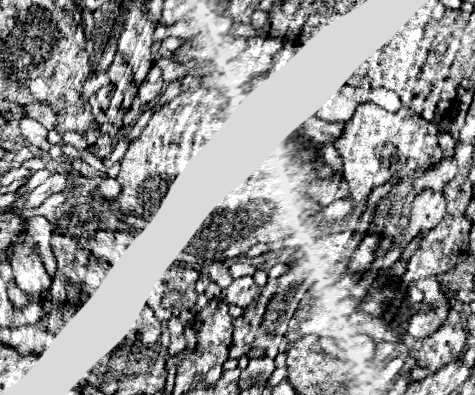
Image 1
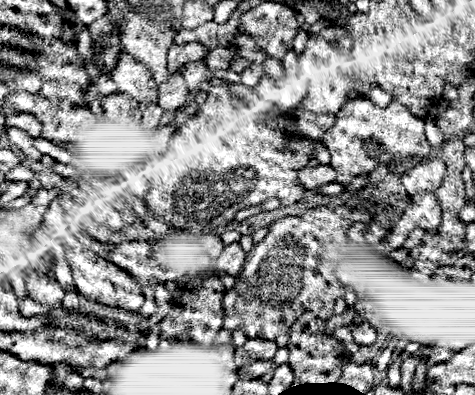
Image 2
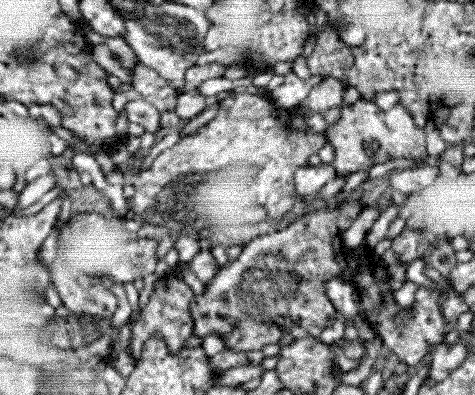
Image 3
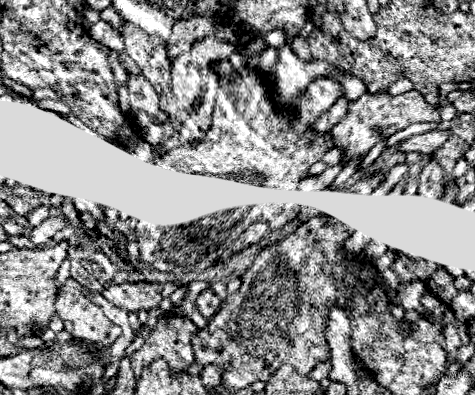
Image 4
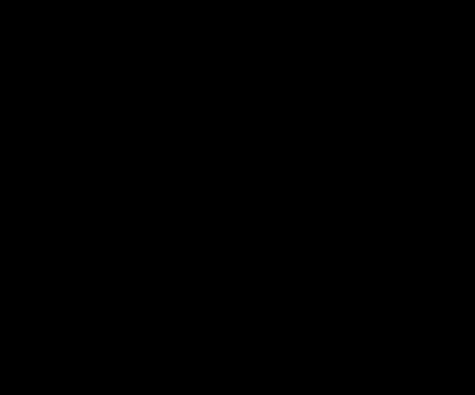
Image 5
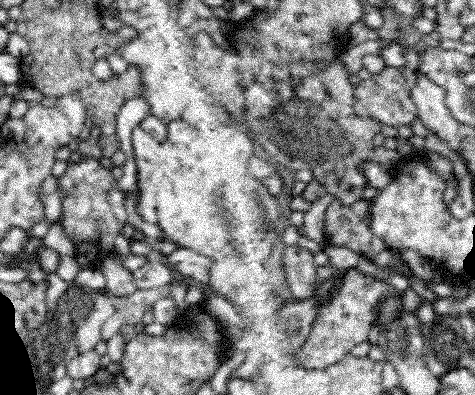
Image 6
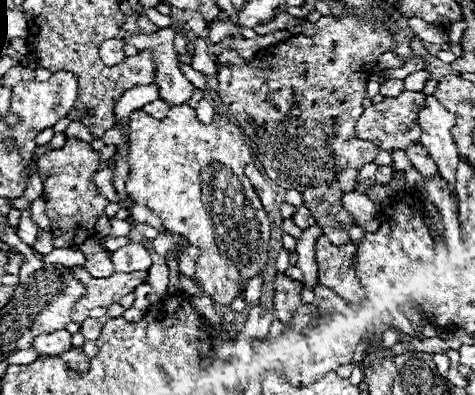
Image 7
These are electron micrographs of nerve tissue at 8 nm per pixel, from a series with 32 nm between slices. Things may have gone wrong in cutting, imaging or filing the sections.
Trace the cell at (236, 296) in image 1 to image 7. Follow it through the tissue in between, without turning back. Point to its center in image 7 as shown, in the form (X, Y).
(303, 216)

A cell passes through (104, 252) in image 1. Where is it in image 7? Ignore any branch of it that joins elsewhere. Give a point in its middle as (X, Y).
(288, 297)

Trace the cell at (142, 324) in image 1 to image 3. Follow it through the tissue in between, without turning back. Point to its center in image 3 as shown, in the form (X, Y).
(82, 293)

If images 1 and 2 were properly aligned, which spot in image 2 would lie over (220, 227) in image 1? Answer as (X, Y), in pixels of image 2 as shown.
(210, 194)

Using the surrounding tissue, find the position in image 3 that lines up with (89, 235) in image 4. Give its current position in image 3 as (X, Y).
(83, 194)

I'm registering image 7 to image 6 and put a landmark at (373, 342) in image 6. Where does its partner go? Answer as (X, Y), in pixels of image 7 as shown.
(355, 366)

